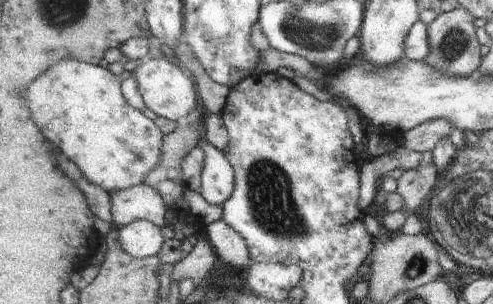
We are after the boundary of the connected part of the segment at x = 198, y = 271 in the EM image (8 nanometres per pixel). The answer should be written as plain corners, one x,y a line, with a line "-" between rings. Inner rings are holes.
199,238
192,253
185,257
184,261
174,265
170,279
177,281
178,285
182,278
193,279
196,284
203,283
208,276
208,271
214,267
217,256
215,248
208,238

